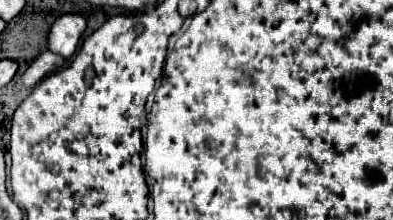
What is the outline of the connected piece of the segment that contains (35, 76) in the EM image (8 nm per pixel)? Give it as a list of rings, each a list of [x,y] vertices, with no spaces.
[[[43,52],[43,54],[23,72],[21,80],[23,80],[23,84],[25,84],[27,88],[33,88],[33,86],[39,84],[49,72],[61,68],[63,64],[65,64],[65,60],[63,60],[61,56],[57,56],[57,54],[53,54],[53,52]]]

